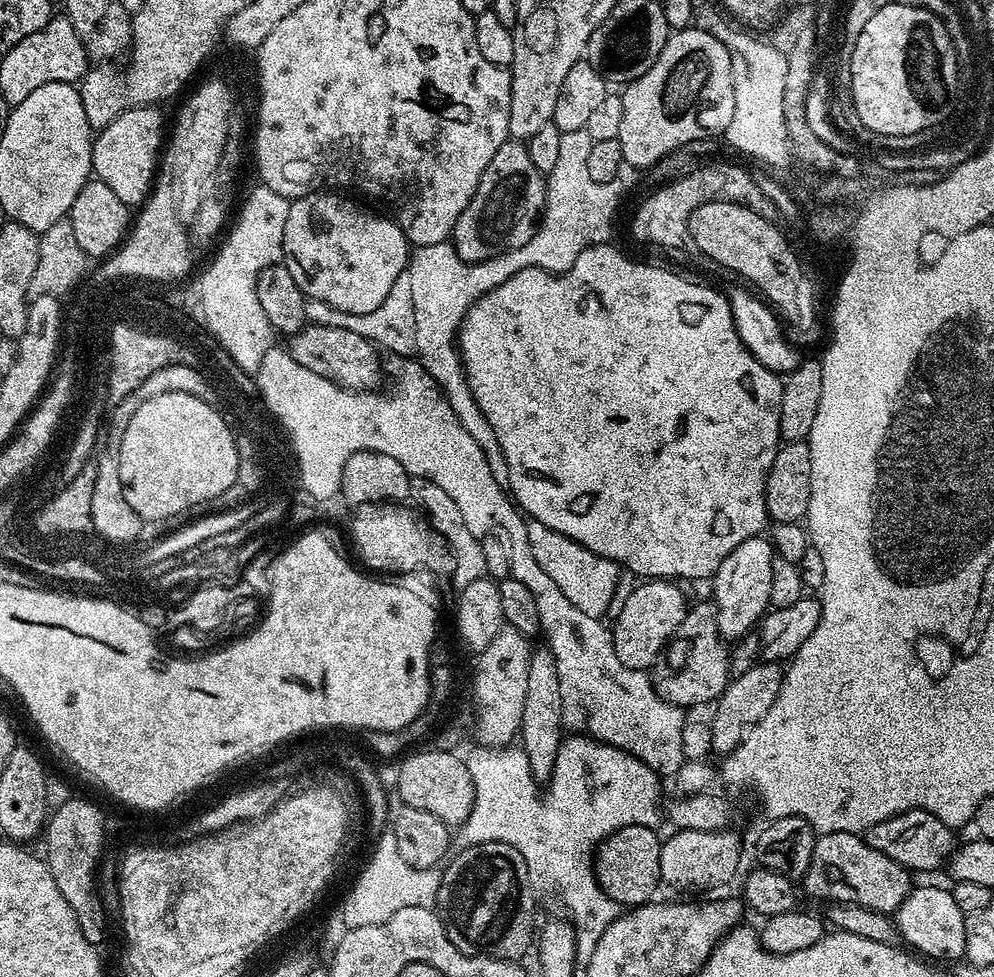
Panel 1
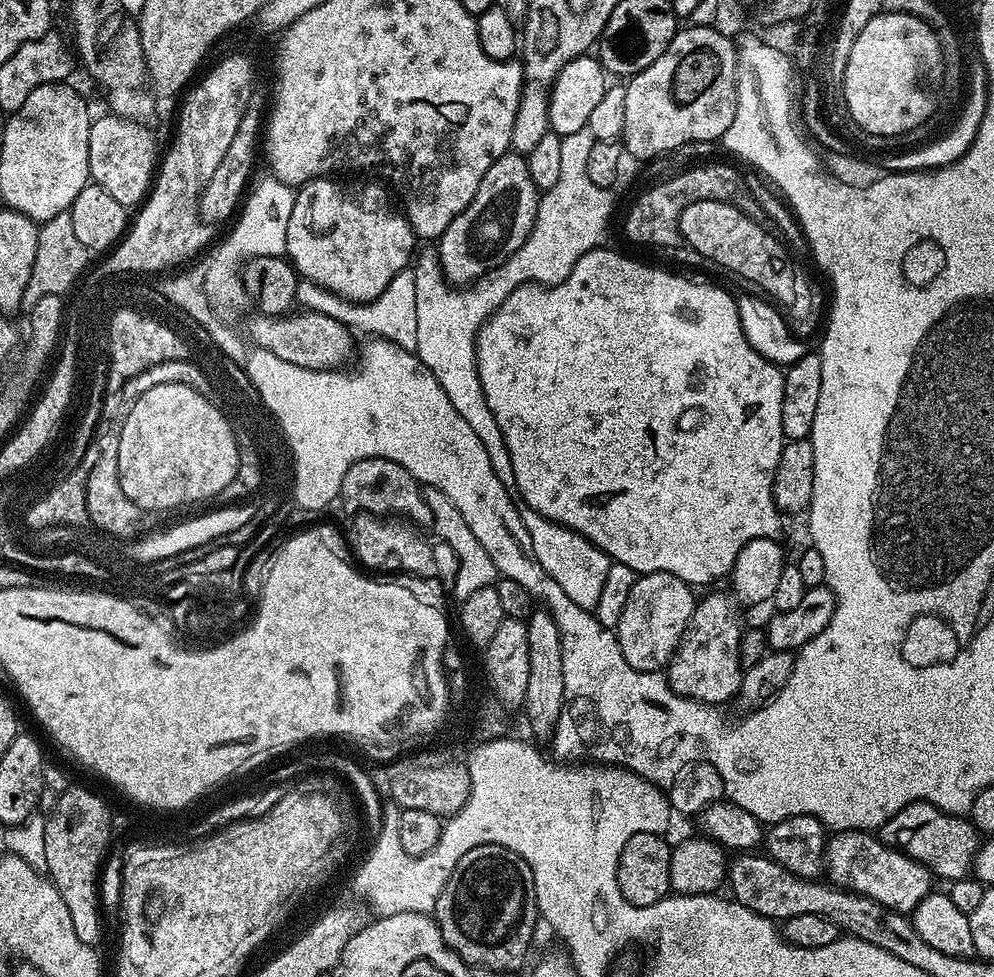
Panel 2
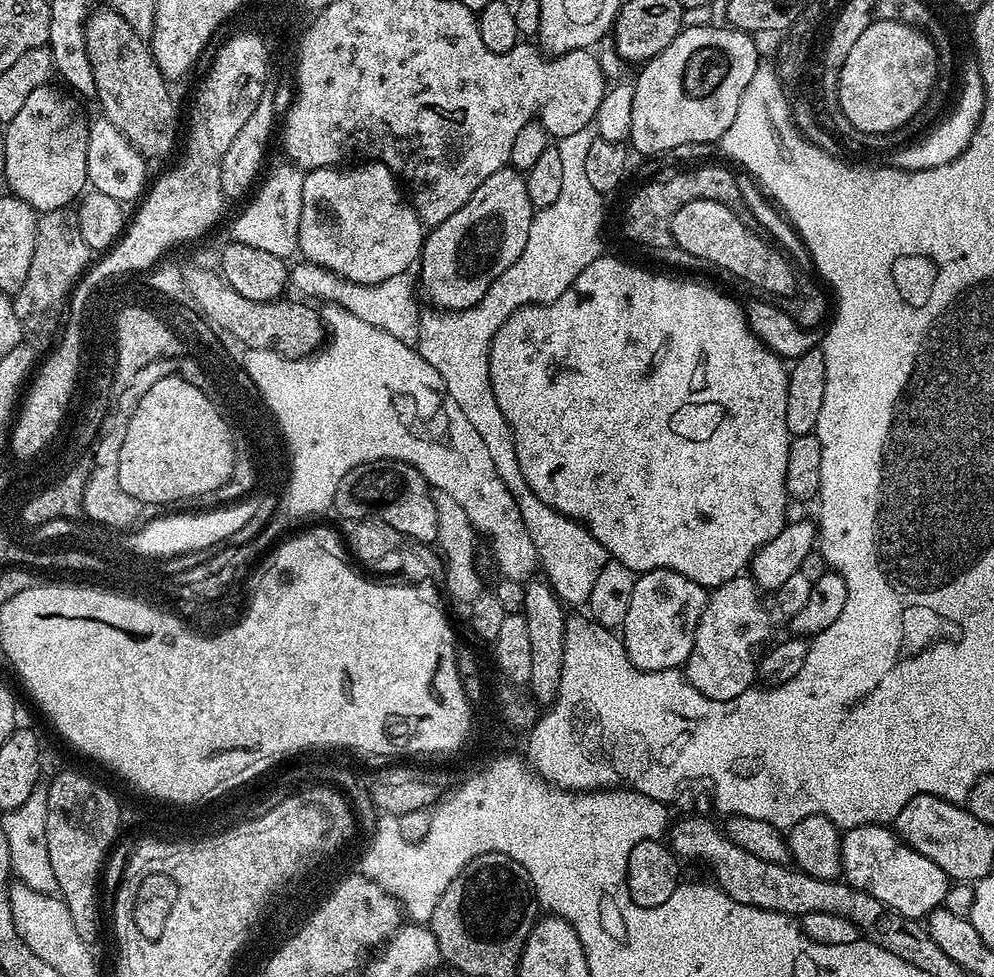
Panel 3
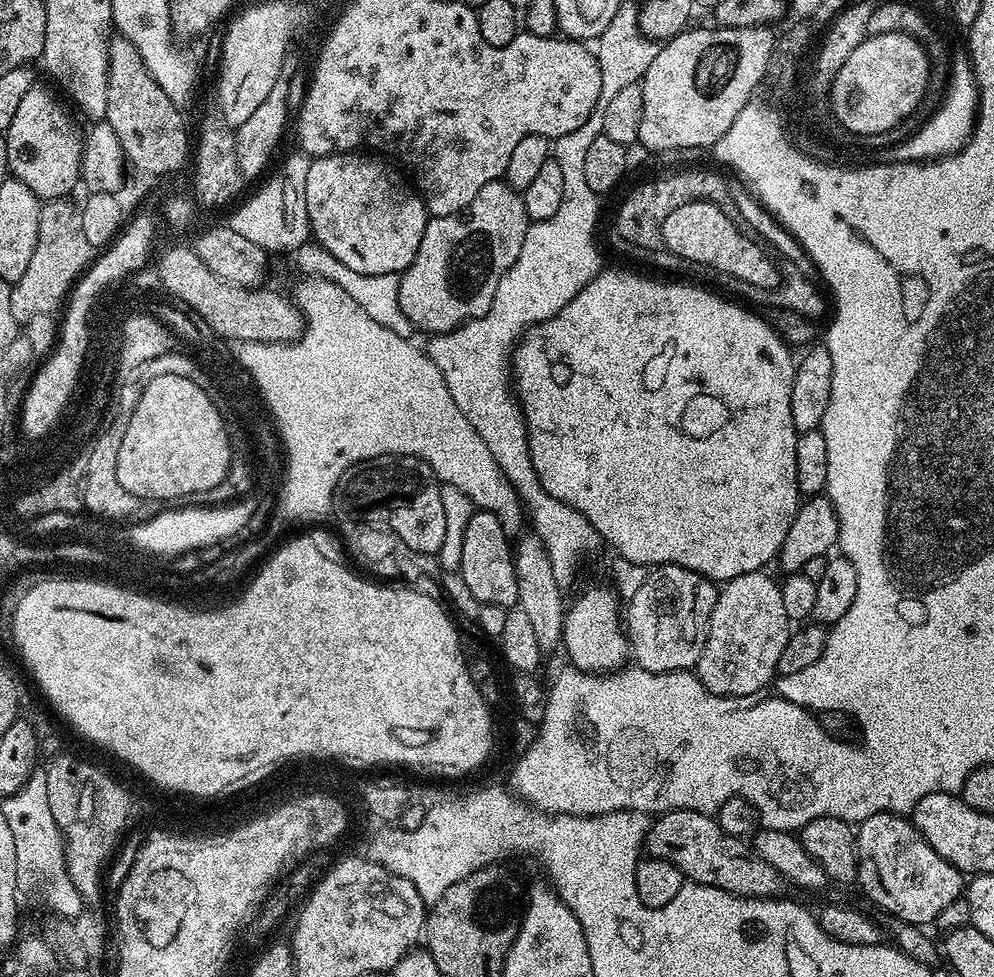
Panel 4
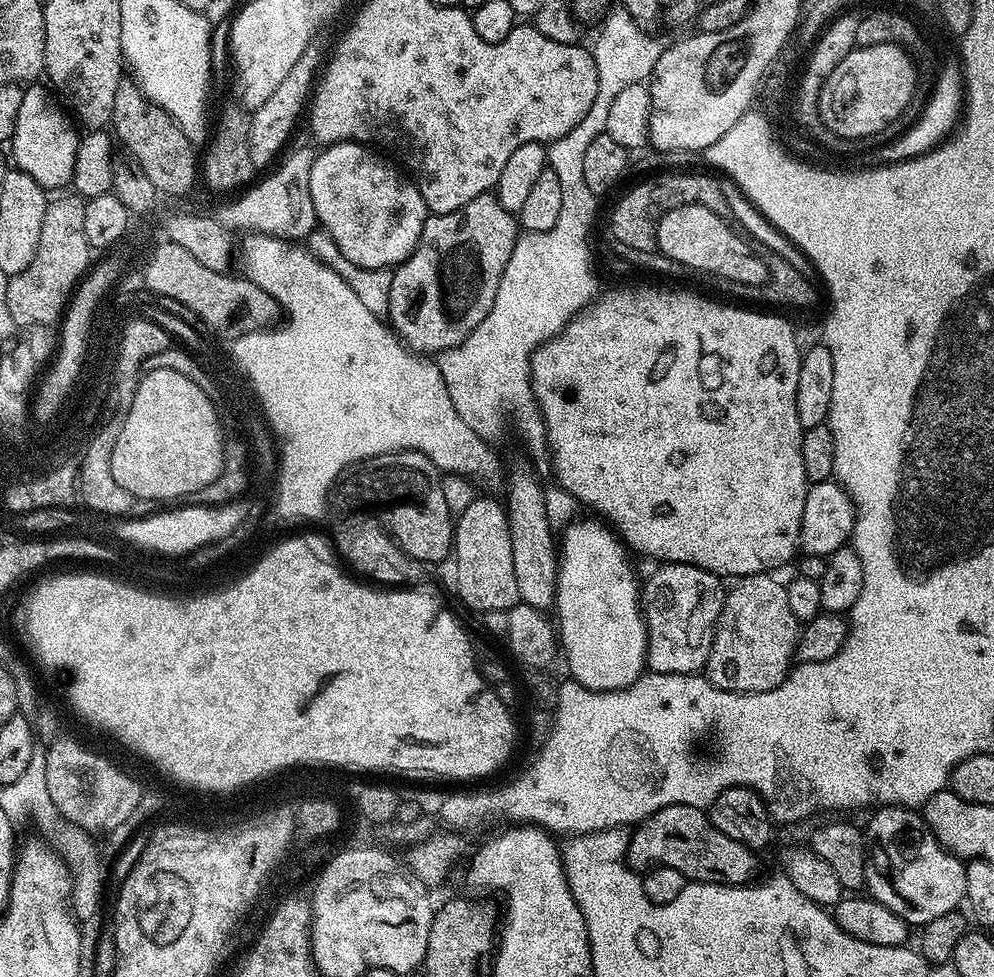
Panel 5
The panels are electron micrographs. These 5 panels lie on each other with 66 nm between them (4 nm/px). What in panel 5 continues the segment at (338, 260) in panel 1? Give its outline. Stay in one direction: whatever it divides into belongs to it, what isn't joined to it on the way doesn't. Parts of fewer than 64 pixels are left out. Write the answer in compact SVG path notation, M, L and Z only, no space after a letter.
M345 142L342 144L330 144L327 145L323 150L317 151L315 153L312 165L310 166L310 198L314 202L314 214L318 221L319 227L321 229L325 228L328 231L328 236L330 239L336 243L336 248L345 256L349 261L349 265L355 266L357 268L375 268L377 270L388 270L397 264L401 264L403 260L412 253L416 248L417 242L420 241L420 235L424 229L424 224L429 218L428 207L424 204L424 199L422 194L416 188L415 183L411 179L399 176L394 169L388 168L388 164L384 160L379 160L378 157L372 153L373 149L371 147L358 144L355 142Z

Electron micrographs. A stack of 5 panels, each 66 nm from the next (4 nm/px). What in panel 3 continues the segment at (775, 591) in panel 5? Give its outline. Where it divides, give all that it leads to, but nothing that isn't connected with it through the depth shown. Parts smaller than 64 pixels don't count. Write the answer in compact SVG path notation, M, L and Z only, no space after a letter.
M748 574L730 578L730 582L711 589L694 634L690 658L682 665L684 679L694 690L706 694L706 698L733 700L757 683L758 654L763 653L773 639L772 616L764 609L760 596L761 589Z

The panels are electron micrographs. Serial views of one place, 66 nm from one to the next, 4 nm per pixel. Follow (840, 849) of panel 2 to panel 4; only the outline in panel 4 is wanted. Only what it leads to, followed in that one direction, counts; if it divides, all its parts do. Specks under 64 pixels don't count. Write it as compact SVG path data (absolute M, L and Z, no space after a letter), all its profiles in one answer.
M879 812L870 818L860 821L855 829L856 834L856 879L861 888L880 908L885 908L889 917L905 920L908 924L921 926L931 925L950 906L950 902L961 899L966 888L965 877L946 858L934 854L930 842L922 838L922 834L907 815L894 812Z

